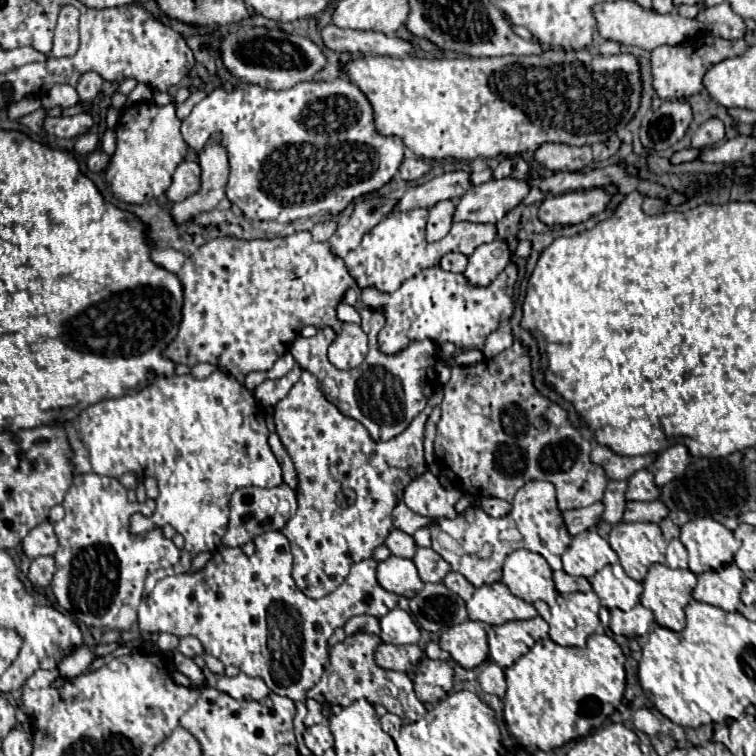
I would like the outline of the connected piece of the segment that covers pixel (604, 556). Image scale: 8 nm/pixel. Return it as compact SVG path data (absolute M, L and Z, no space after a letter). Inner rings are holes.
M584 531L572 537L570 547L562 555L562 563L568 575L590 579L602 567L618 563L618 555L596 531Z

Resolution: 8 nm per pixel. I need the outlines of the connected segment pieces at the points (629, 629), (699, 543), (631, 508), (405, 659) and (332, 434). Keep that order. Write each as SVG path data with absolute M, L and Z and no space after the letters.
M640 603L630 611L624 612L618 608L610 610L609 628L615 635L634 638L649 632L654 622L652 611Z
M698 517L682 525L680 541L688 549L690 571L696 575L730 565L740 547L732 531L712 517Z
M630 501L626 505L626 521L650 521L650 523L660 523L668 515L668 507L662 501L644 501L636 503Z
M380 643L376 649L376 663L384 669L412 673L422 659L422 649L418 645L390 645Z
M302 371L300 381L292 387L288 397L284 397L276 405L274 409L276 433L280 435L300 477L298 491L296 491L298 511L284 525L282 533L288 537L294 555L292 579L306 597L320 599L332 593L346 579L354 563L360 563L362 559L370 559L374 549L386 541L388 533L392 531L392 511L396 503L402 499L406 485L426 471L424 425L428 415L432 413L432 407L438 405L440 401L442 395L434 393L428 399L424 411L410 423L410 427L390 441L374 441L362 423L342 415L338 407L324 397L320 383L308 371Z

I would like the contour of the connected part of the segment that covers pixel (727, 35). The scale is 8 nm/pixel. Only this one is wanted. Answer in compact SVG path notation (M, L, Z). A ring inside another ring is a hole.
M728 3L716 7L704 7L696 17L706 31L724 39L742 39L746 33L746 25L740 15L736 15Z

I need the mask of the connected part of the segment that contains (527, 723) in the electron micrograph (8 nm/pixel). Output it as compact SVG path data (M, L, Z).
M590 635L586 647L562 647L550 637L522 655L514 665L506 667L504 719L508 731L522 743L542 751L556 749L572 739L584 737L602 727L616 711L624 695L624 653L608 635Z

